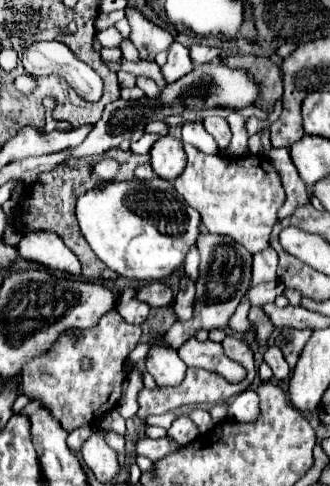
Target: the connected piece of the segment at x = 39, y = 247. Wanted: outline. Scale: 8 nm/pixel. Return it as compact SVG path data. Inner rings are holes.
M43 230L31 232L21 238L17 250L23 260L37 262L49 270L67 272L73 276L79 276L81 272L77 256L71 250L67 250L63 240L53 232L43 232Z

